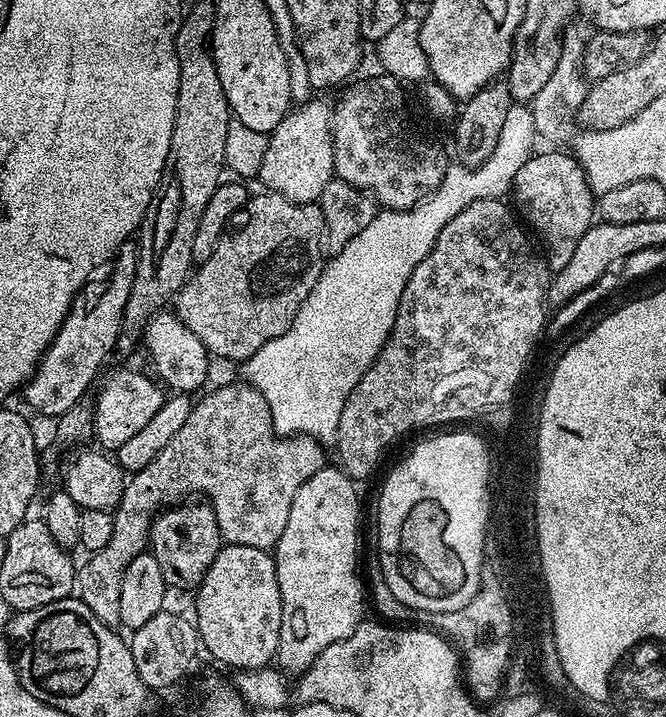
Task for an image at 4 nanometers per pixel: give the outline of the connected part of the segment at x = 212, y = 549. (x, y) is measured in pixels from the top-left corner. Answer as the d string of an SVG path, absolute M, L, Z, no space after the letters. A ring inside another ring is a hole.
M181 502L163 512L152 522L148 535L150 551L158 558L162 578L170 588L195 590L199 588L206 570L218 558L222 547L222 537L218 522L214 518L212 505L207 502Z

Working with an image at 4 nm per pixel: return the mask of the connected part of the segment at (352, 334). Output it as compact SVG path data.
M459 162L448 167L438 190L434 190L432 195L423 200L421 204L415 204L413 208L407 208L402 212L377 211L373 215L370 226L366 226L366 230L360 231L359 234L354 234L350 238L350 242L346 242L346 246L342 246L339 254L331 257L325 263L318 282L314 282L314 290L310 290L306 302L302 302L290 330L286 330L286 334L282 334L270 342L266 342L266 346L262 346L262 350L258 350L258 354L254 354L249 360L243 361L243 379L252 387L257 388L262 394L262 398L266 398L272 415L272 428L277 436L311 436L313 440L321 442L331 441L335 437L338 430L338 418L342 418L342 406L346 406L346 398L350 398L350 390L354 390L354 386L358 386L362 374L366 374L366 370L370 370L370 366L378 358L378 354L394 326L394 318L398 314L398 302L402 298L402 290L406 290L406 282L410 282L410 274L414 274L418 262L422 262L422 258L426 258L426 254L430 254L434 242L438 242L438 234L442 234L442 226L446 226L446 222L450 222L450 218L454 218L454 214L462 214L462 210L466 210L466 206L470 206L470 202L474 202L472 196L477 196L479 200L496 199L492 195L492 192L496 192L496 180L492 180L492 176L460 176L462 167L463 164Z

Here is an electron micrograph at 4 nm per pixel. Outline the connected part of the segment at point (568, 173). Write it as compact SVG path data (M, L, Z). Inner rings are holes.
M537 151L532 154L525 165L518 170L511 189L514 195L516 194L516 200L520 203L521 210L524 211L523 219L526 224L526 219L528 219L527 227L533 233L536 231L540 235L540 240L544 243L543 251L546 253L549 269L553 273L560 272L562 266L566 266L566 262L570 262L570 258L574 258L574 249L578 247L578 242L582 242L582 234L586 234L586 230L594 223L594 193L590 182L576 157L567 151L564 152L539 153Z

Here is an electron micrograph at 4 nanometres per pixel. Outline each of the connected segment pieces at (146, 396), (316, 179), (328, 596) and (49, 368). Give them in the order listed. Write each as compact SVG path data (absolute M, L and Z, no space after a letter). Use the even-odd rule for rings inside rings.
M120 368L106 376L103 377L104 385L103 380L99 385L100 393L96 396L96 404L94 403L92 431L95 443L100 443L97 445L101 449L115 450L121 448L133 434L138 434L138 430L142 430L142 426L146 426L154 414L158 414L165 402L166 392L151 375L143 376L128 368Z
M312 98L308 103L299 105L295 110L289 111L282 122L278 122L278 126L268 136L268 145L266 146L266 154L262 154L262 166L258 173L258 180L264 183L263 187L267 191L274 194L280 194L282 198L290 198L296 204L310 204L319 201L322 190L326 190L326 186L334 178L334 146L332 145L332 110L333 105L327 104L324 100L318 100L318 98Z
M325 466L310 474L298 494L294 494L286 530L282 530L282 538L278 538L274 549L278 590L282 594L282 630L278 634L275 663L285 673L306 671L326 646L350 638L365 619L366 588L360 585L356 573L360 496L355 487L343 468Z
M135 239L122 245L111 261L112 273L109 274L108 281L105 282L104 288L97 290L96 297L89 304L87 291L84 290L72 299L59 334L44 352L32 379L22 389L22 397L24 396L25 402L34 411L41 412L44 416L52 416L51 418L66 414L66 410L85 399L88 387L92 383L95 385L101 375L100 367L107 362L111 352L117 351L116 343L120 330L124 327L124 307L130 298L130 290L134 290L134 274L138 270L136 246Z

